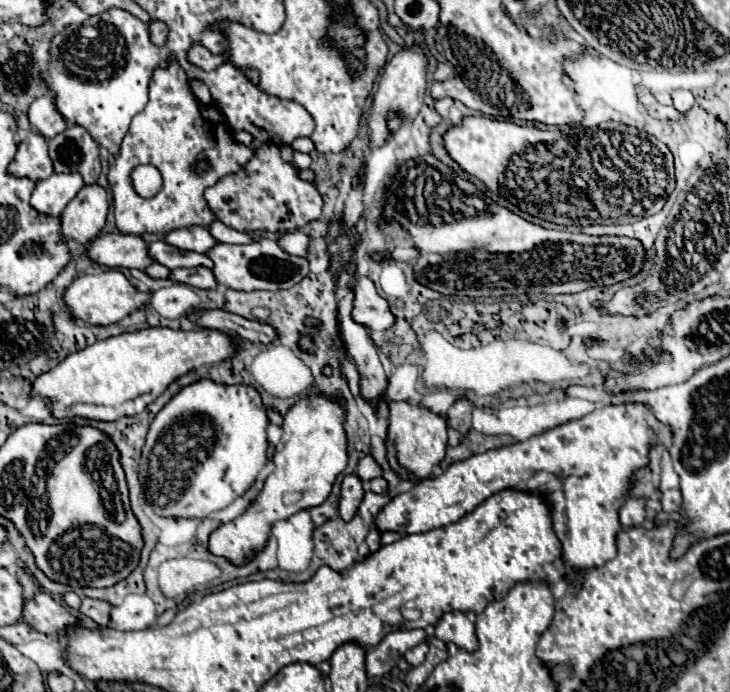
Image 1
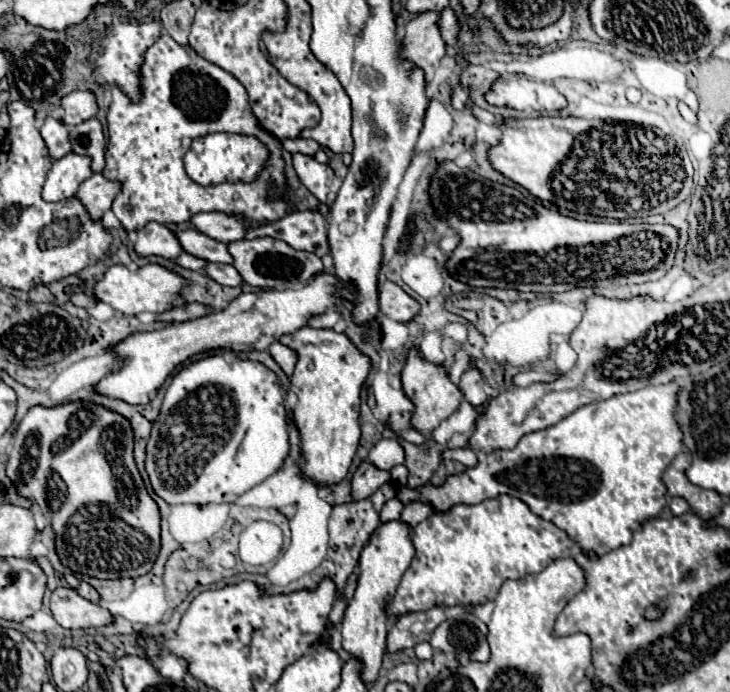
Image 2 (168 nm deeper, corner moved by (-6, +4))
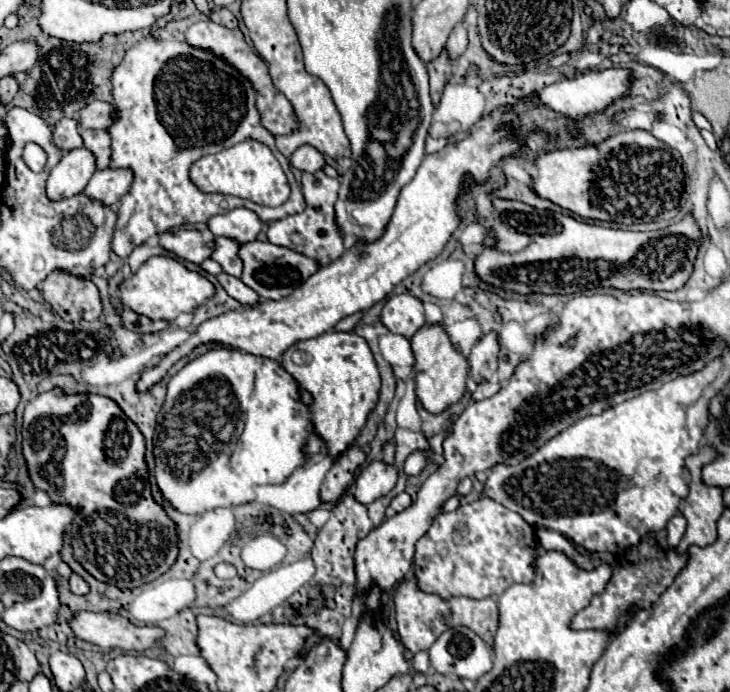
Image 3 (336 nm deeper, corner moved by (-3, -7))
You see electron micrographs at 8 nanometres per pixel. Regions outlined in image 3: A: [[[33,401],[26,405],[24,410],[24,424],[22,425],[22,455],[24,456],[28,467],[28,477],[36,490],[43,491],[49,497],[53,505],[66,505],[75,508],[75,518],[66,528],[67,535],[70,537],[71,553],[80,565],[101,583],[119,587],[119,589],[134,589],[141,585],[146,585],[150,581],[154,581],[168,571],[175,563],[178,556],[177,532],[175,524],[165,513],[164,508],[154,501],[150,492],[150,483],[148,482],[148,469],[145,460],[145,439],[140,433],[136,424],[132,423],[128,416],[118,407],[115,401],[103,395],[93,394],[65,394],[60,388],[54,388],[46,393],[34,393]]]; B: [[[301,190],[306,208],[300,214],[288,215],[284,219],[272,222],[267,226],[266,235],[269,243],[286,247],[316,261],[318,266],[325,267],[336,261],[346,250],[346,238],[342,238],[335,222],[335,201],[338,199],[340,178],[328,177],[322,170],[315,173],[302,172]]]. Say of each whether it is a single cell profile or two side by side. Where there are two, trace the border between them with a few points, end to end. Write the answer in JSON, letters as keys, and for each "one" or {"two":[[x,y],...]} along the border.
{"A":"one","B":"one"}

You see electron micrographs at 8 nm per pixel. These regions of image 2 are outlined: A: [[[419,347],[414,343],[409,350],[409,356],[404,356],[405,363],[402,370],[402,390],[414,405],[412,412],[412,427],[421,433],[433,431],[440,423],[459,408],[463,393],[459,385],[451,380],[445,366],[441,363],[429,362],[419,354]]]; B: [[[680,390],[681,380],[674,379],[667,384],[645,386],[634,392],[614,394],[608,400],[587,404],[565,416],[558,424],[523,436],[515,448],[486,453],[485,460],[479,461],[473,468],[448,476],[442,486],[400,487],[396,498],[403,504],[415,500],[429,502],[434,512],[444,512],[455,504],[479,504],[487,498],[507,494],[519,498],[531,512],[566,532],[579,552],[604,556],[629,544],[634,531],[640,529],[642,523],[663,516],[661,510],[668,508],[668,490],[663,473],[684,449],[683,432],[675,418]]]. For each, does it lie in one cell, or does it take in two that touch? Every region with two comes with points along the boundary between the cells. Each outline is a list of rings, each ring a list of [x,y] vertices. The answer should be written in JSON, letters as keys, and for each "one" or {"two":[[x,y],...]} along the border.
{"A":"one","B":"one"}

